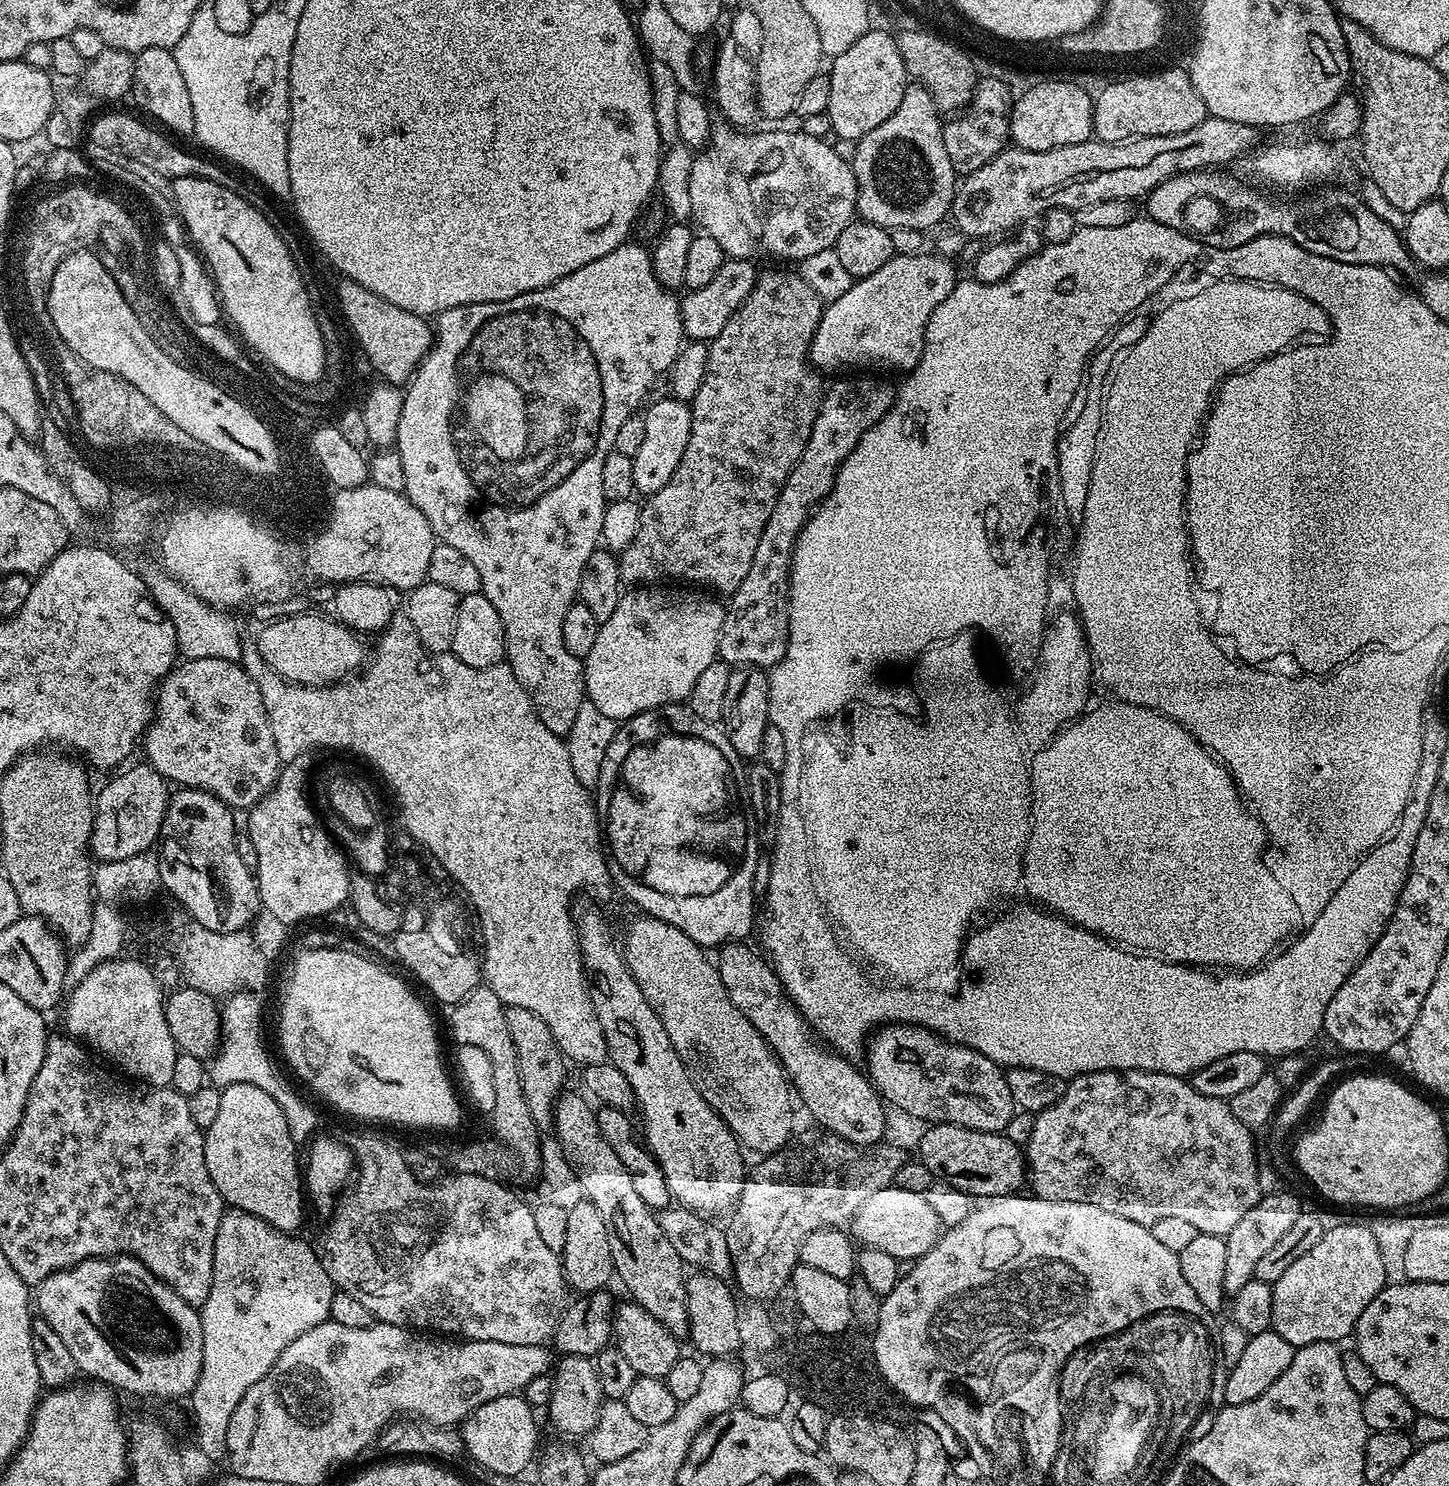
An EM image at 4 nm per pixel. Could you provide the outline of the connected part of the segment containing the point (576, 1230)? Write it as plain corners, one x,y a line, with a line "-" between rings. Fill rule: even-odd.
579,1198
567,1205
566,1246
562,1253
564,1279
569,1289
580,1294
591,1294
607,1289
608,1279
614,1276
615,1258
613,1256
614,1233
605,1213
587,1198

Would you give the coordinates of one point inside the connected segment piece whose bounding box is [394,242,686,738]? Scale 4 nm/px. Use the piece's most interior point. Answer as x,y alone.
520,493

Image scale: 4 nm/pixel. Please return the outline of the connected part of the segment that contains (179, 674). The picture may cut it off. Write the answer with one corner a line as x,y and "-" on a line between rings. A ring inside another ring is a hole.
202,658
198,660
184,660
177,663
172,671
160,681
154,693
154,715
152,723
148,725
148,730
142,737
142,752
143,748
145,756
143,756
143,759
148,767
154,769
158,774
162,774
165,780
176,786
200,788
202,791
210,793
211,796
217,796
223,804
228,805
233,810
239,810
239,808
248,810
251,809
253,804
259,802
265,791
275,784
282,767
280,755
274,746
274,736
270,734
268,716
265,715
264,707
262,706
262,694
258,690
258,686
250,678
247,670
234,660

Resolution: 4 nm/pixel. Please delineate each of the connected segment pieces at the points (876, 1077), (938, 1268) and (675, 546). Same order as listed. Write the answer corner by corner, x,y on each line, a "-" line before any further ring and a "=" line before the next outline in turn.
889,1024
881,1027
867,1041
867,1052
866,1072
876,1085
876,1091
891,1107
893,1104
894,1107
901,1108
906,1115
913,1116
916,1120
928,1120
924,1122
929,1125
953,1124
979,1132
1003,1133
1018,1111
1010,1094
1005,1069
966,1046
953,1044
952,1041
937,1036
928,1028
917,1028
914,1024
=
1035,1194
1020,1195
993,1196
985,1199
981,1203
984,1204
981,1208
980,1205
973,1207
971,1214
966,1218
962,1218
962,1222
951,1225
936,1241
935,1246
925,1256
915,1261
909,1267
912,1268
909,1272
907,1269
901,1275
900,1279
896,1281
894,1290
890,1290
890,1294
879,1301
880,1317
874,1323
874,1329
880,1334
877,1341
880,1364
883,1364
884,1372
888,1373
893,1390
899,1395
921,1400
921,1403
931,1403
945,1399
945,1392
938,1392
938,1388
934,1388
934,1386
922,1386
920,1384
922,1382
922,1364
918,1364
918,1354
914,1354
914,1352
918,1352
918,1346
924,1344
924,1330
930,1334
932,1328
934,1328
932,1326
934,1312
952,1312
954,1330
958,1330
958,1332
954,1332
954,1336
960,1334
960,1338
962,1338
960,1340
960,1372
957,1379
964,1382
967,1380
975,1381
978,1374
983,1372
984,1368
992,1368
992,1364
996,1364
996,1360
1000,1360
1000,1356
1004,1356
1004,1352
1012,1352
1013,1348
1020,1348
1020,1340
1024,1340
1024,1348
1028,1348
1028,1340
1052,1342
1056,1346
1056,1352
1058,1352
1058,1348
1072,1350
1072,1348
1076,1348
1078,1344
1082,1344
1082,1342
1086,1342
1090,1338
1096,1338
1096,1336
1102,1338
1104,1322
1122,1322
1122,1324
1110,1324
1110,1326
1114,1326
1112,1330
1120,1328
1124,1332
1128,1326
1134,1326
1135,1323
1142,1324
1142,1318
1147,1318
1150,1314
1158,1314
1162,1310
1191,1312
1193,1318
1210,1315
1202,1306
1202,1302
1198,1302
1198,1294
1194,1294
1194,1290
1190,1290
1186,1278
1182,1278
1179,1255
1162,1246
1154,1238
1151,1227
1138,1222
1130,1222
1130,1218
1118,1218
1118,1214
1110,1214
1110,1210
1098,1210
1098,1206
1090,1206
1086,1202
1041,1200
=
772,266
769,272
761,271
756,278
756,285
750,290
746,302
722,326
722,334
718,334
708,344
709,362
706,366
706,374
702,379
701,389
694,395
690,403
692,409
692,433
690,442
686,442
686,454
682,454
682,462
678,462
678,470
674,470
674,478
662,486
654,495
643,501
640,509
640,521
637,533
634,534
632,544
619,553
619,570
621,581
628,586
656,586
661,582
680,582
685,580
685,585
699,586
713,593
725,592
731,594
742,586
742,578
750,574
750,566
754,562
754,550
758,550
758,542
766,530
766,522
770,522
770,514
774,510
774,502
778,502
778,494
786,482
786,478
794,470
798,458
806,450
810,442
810,434
814,430
814,422
820,413
820,407
824,401
825,385
820,385
821,373
814,367
810,357
812,355
812,339
820,325
820,319
824,313
825,305
820,296
814,292
810,282
800,275
799,271
787,272
787,267

